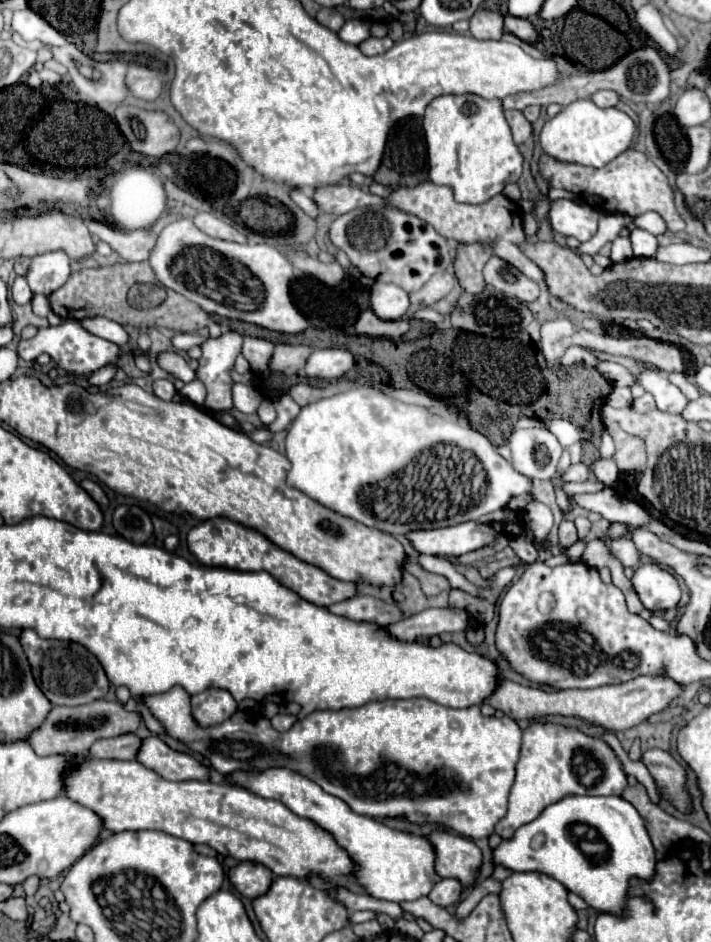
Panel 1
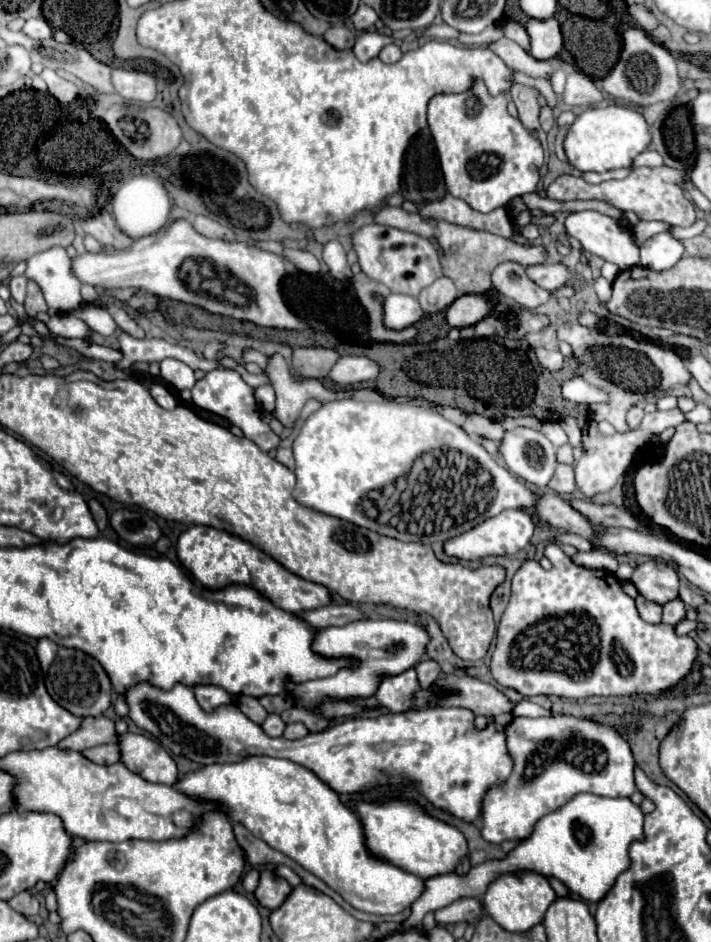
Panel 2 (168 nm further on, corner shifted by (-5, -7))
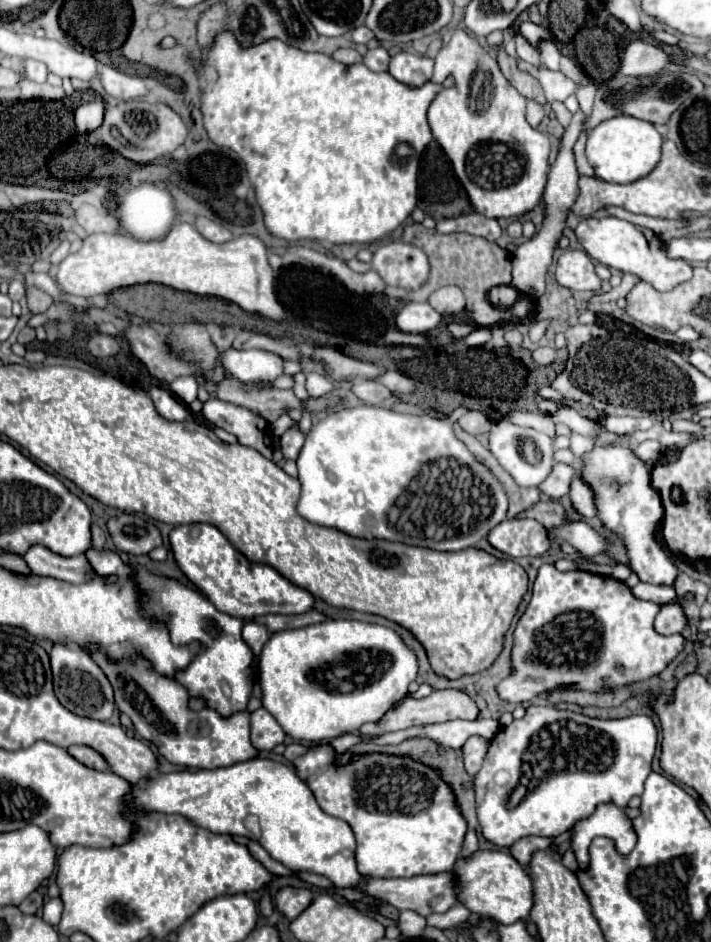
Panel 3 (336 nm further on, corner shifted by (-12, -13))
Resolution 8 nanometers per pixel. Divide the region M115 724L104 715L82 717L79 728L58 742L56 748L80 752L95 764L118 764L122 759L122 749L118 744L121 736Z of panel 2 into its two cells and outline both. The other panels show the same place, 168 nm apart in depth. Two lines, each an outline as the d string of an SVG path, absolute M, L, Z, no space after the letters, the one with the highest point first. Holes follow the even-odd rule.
M104 715L82 717L79 728L58 742L56 748L59 748L60 751L84 752L89 748L98 747L100 744L118 743L121 736L118 734L115 724L111 718Z
M118 743L100 744L98 747L89 748L80 754L99 765L118 764L122 759L122 749Z

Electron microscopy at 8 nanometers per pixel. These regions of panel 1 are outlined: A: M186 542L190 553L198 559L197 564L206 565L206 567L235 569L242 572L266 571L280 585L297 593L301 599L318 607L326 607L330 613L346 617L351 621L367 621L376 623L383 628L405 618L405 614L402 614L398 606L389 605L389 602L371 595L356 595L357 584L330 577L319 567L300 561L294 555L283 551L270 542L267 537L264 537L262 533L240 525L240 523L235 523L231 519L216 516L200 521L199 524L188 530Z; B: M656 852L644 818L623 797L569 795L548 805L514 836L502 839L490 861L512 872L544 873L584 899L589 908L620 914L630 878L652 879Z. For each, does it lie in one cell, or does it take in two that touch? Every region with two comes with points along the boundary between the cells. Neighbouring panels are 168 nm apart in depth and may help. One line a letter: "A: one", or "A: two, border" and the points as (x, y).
A: two, border (355, 595), (333, 602), (327, 607)
B: one

